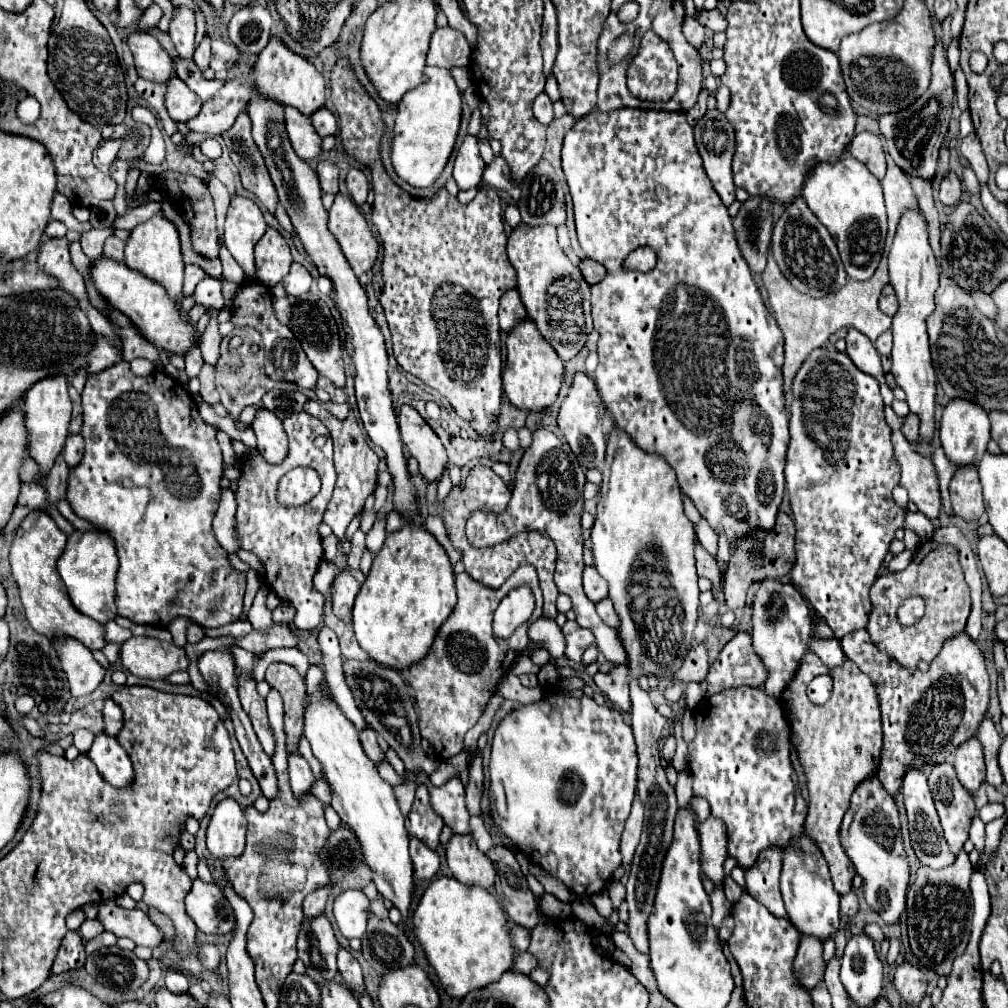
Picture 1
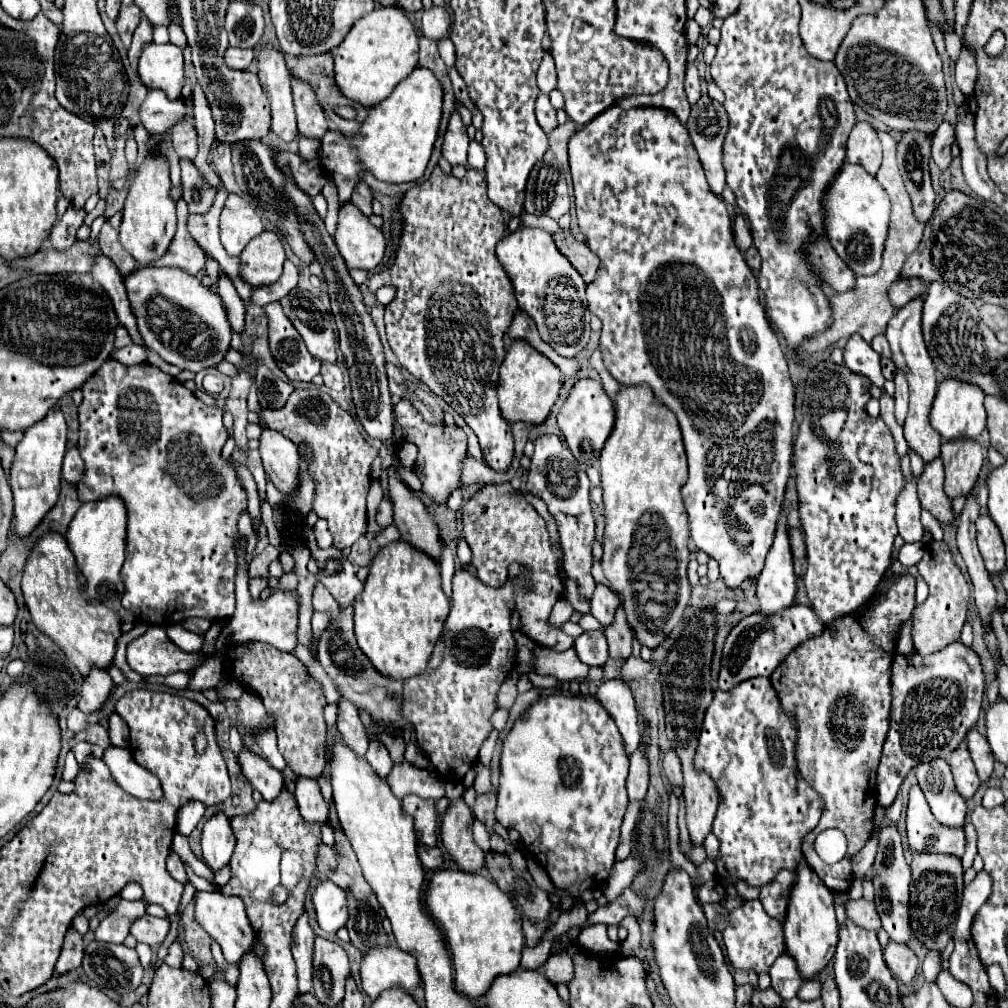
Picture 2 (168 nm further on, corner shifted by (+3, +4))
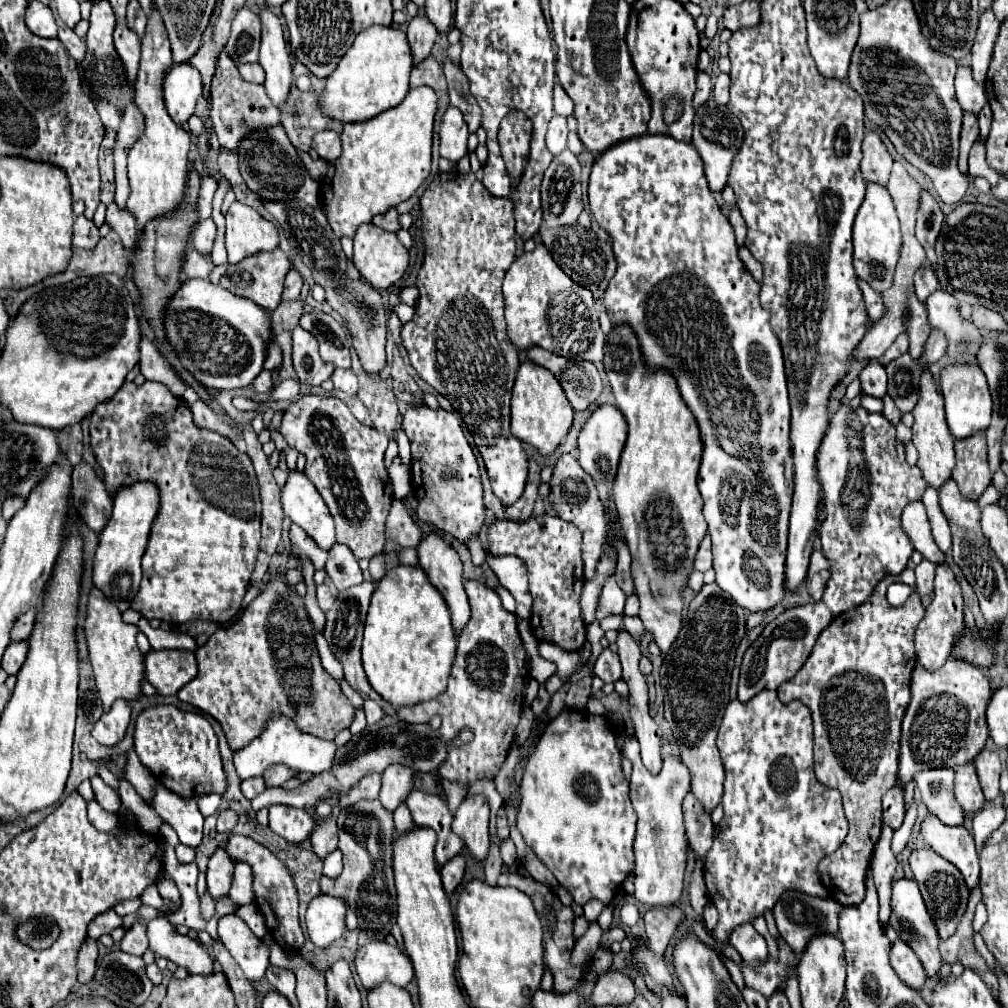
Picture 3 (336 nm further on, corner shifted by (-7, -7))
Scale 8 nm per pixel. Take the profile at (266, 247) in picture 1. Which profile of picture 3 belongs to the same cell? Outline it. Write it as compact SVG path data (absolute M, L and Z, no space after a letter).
M276 249L276 251L262 251L258 255L252 255L250 259L244 259L242 263L228 265L226 273L220 279L220 285L226 287L228 291L232 291L234 295L252 299L254 303L258 303L266 311L274 311L280 305L280 301L282 301L284 277L286 277L288 271L290 271L290 261L286 259L286 255L280 249Z

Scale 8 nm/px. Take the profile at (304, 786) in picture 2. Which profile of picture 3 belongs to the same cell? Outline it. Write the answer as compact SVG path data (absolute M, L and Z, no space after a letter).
M330 815L326 821L316 823L316 831L314 831L314 839L312 843L312 851L320 857L326 859L326 855L330 855L332 851L338 849L338 827L336 827L336 819L334 815Z

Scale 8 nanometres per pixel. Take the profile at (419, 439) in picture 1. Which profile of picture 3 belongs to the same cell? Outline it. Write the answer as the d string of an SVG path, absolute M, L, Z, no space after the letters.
M420 403L404 413L404 431L412 445L412 493L418 501L416 517L468 545L484 525L482 479L460 419L442 407L430 409Z

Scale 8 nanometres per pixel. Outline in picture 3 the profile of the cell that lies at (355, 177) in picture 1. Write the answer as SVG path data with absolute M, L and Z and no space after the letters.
M390 209L384 215L376 215L372 219L372 223L382 227L382 229L386 229L386 231L398 231L400 229L400 221L398 221L398 211L396 209Z

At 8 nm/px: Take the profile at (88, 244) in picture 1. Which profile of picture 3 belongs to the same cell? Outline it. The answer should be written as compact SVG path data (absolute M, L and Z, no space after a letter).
M146 335L142 337L140 343L140 373L146 377L146 381L158 381L162 385L168 387L168 391L174 397L180 397L186 389L186 385L178 379L178 375L172 371L172 367L168 367L168 363L162 359L156 343L152 339L148 339Z

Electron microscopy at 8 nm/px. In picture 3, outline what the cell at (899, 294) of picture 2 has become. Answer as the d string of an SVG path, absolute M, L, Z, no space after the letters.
M924 265L914 273L914 289L920 301L926 301L930 293L934 293L938 289L938 279L932 271L932 267Z

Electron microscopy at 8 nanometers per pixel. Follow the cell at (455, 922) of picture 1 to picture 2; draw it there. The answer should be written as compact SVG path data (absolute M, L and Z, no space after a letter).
M438 870L426 888L426 912L444 932L452 956L456 992L478 998L488 990L496 974L520 968L520 952L524 948L520 914L512 908L508 896L482 874Z

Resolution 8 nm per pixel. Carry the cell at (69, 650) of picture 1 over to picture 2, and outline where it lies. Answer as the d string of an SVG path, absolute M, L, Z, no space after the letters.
M98 666L90 668L88 676L84 676L84 682L82 682L82 698L78 702L78 708L86 714L96 712L106 702L112 688L114 688L114 682L106 670Z

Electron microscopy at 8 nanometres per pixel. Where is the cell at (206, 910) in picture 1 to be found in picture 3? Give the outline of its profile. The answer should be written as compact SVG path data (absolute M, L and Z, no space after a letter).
M224 915L218 921L218 935L250 981L258 981L260 977L264 977L270 965L270 951L258 949L260 939L238 915Z

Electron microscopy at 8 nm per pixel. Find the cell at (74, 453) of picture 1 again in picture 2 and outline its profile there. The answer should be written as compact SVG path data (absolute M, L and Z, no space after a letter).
M76 446L74 448L68 448L66 450L66 456L64 456L64 466L62 466L64 480L76 484L76 480L80 480L82 472L84 472L84 462L82 462L80 450Z

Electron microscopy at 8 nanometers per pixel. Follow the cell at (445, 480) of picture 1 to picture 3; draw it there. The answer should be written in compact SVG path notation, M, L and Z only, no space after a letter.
M364 581L360 585L354 585L350 587L348 591L342 591L338 595L338 601L342 603L338 609L330 609L326 613L326 631L324 631L324 637L330 645L330 649L338 655L340 663L344 665L344 671L346 671L346 681L350 683L352 689L356 689L364 699L374 699L376 703L380 703L384 707L386 713L394 713L394 707L390 703L386 703L368 683L366 675L364 675L364 669L362 669L362 661L360 661L360 645L362 645L362 631L364 631L364 619L366 619L366 613L368 613L368 603L370 603L370 597L374 593L374 585L370 581Z

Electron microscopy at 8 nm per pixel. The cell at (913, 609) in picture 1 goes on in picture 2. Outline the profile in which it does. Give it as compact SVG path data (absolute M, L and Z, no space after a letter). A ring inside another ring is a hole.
M898 576L896 584L884 594L884 596L874 596L870 598L870 602L860 608L860 612L854 612L852 616L846 616L842 620L842 624L828 624L826 630L824 630L824 636L816 638L816 640L806 640L804 644L800 644L798 648L794 648L790 652L790 656L786 656L786 660L774 670L774 674L770 676L772 680L772 686L774 690L778 692L778 698L782 702L782 708L784 712L796 722L796 730L798 730L798 740L796 740L796 762L798 762L798 770L802 774L802 778L820 794L822 802L824 802L824 812L822 812L822 818L818 822L818 826L814 830L810 830L806 836L804 836L804 842L802 842L802 852L804 852L804 858L806 862L810 864L810 868L820 876L820 880L832 890L832 892L844 892L850 888L850 882L852 882L852 870L850 870L850 858L868 842L870 838L870 830L872 830L872 808L876 804L876 768L878 768L878 762L880 762L880 752L882 752L882 744L884 744L884 738L886 738L886 732L888 732L888 712L890 712L890 664L892 664L892 658L894 658L894 652L896 652L896 642L892 640L892 632L896 632L896 628L900 628L910 616L912 616L912 610L916 608L916 578L914 576ZM826 828L838 828L840 832L844 832L846 840L848 840L848 854L846 858L842 858L838 864L834 866L828 866L826 862L820 860L820 856L816 854L814 850L814 840L816 836L826 830Z

